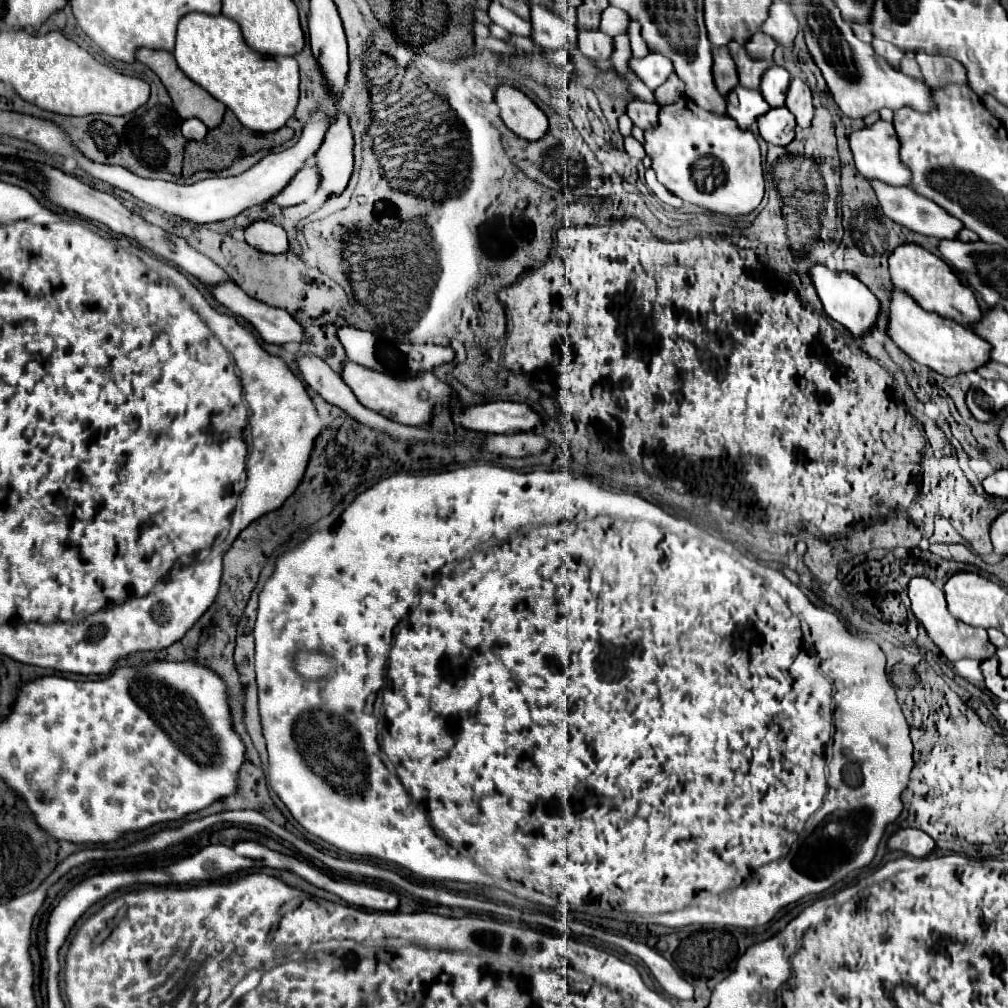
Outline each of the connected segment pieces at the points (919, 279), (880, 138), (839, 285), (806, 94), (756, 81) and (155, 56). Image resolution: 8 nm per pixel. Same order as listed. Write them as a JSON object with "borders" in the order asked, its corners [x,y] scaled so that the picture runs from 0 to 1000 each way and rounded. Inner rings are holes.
{"borders":[[[[897,241],[897,243],[889,245],[881,253],[881,267],[883,267],[885,281],[893,283],[893,287],[901,287],[901,291],[905,291],[905,297],[915,307],[927,309],[927,311],[940,314],[940,316],[954,320],[954,322],[964,322],[964,320],[972,318],[974,311],[972,311],[972,305],[968,301],[964,287],[958,285],[950,277],[950,273],[946,271],[946,267],[942,263],[938,263],[933,255],[929,255],[927,251],[923,251],[915,243]]],[[[871,120],[865,126],[859,126],[855,130],[849,130],[847,136],[843,138],[843,146],[847,152],[849,168],[859,176],[859,178],[869,178],[881,184],[891,184],[891,186],[901,186],[905,180],[905,170],[893,160],[893,140],[889,136],[887,124],[879,120]]],[[[812,261],[802,267],[802,275],[808,281],[808,287],[815,299],[819,313],[825,314],[827,318],[835,320],[843,330],[855,332],[857,328],[861,328],[869,320],[869,314],[873,311],[873,301],[861,289],[861,285],[857,281],[853,281],[847,273],[843,273],[839,269],[827,269],[827,267],[821,267]]],[[[786,78],[780,94],[780,106],[790,116],[792,126],[804,126],[808,104],[806,104],[806,90],[796,78]]],[[[724,41],[722,47],[724,47],[724,53],[726,53],[726,59],[732,64],[734,84],[742,86],[742,88],[752,88],[754,86],[754,78],[756,78],[758,70],[762,68],[762,63],[754,61],[754,59],[746,59],[742,55],[742,51],[738,49],[738,45],[734,45],[730,41]]],[[[137,49],[137,51],[135,51],[135,59],[137,59],[139,63],[147,64],[147,66],[159,76],[159,80],[161,80],[161,82],[165,84],[165,88],[167,88],[167,94],[171,96],[171,102],[173,102],[175,112],[177,112],[181,118],[190,118],[190,116],[194,116],[194,118],[198,118],[206,128],[212,128],[212,126],[216,126],[216,124],[220,122],[220,116],[222,116],[224,106],[222,106],[218,100],[214,100],[206,90],[202,90],[198,84],[190,82],[190,80],[179,70],[179,66],[175,64],[171,53],[167,53],[167,51],[153,51],[153,49]]]]}

